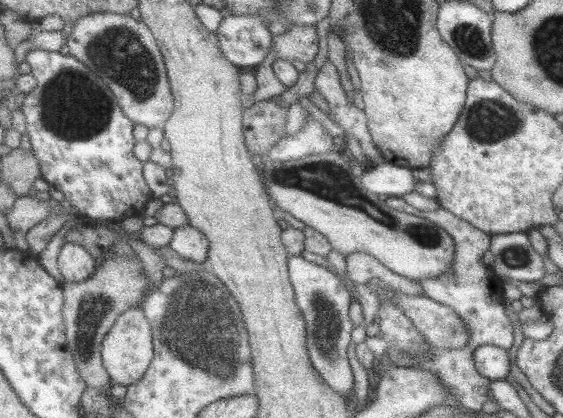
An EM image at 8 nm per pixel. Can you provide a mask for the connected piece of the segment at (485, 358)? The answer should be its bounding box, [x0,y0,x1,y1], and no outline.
[473,344,511,381]

